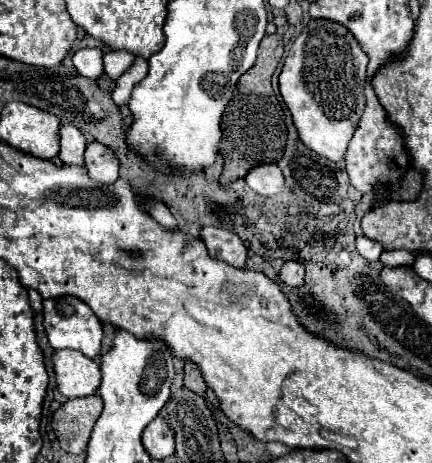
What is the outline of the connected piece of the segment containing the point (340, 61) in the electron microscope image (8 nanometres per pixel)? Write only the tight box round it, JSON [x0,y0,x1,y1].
[280,18,368,162]

